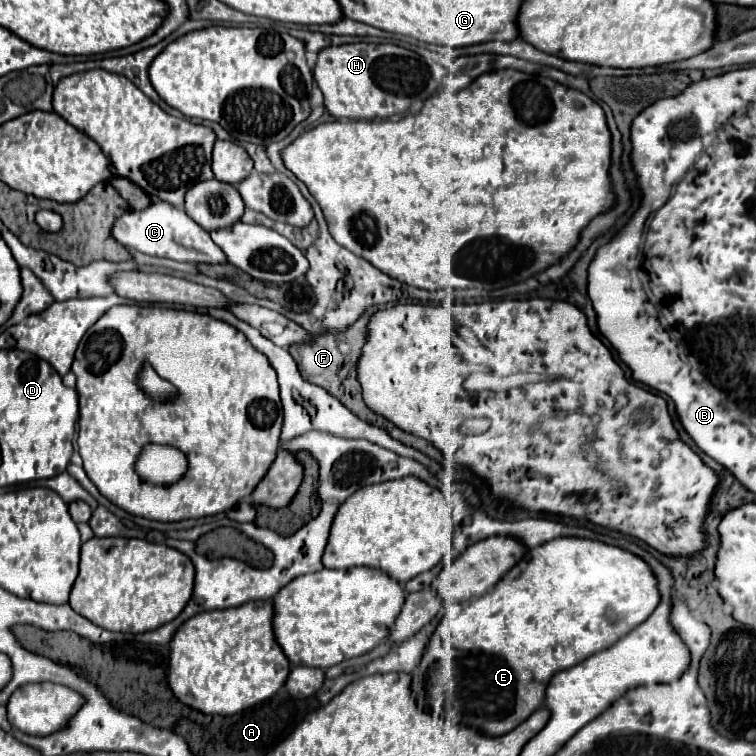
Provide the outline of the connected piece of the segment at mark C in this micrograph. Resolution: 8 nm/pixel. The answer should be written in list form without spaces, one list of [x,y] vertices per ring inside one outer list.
[[[168,202],[150,204],[144,210],[122,214],[120,218],[116,218],[112,226],[112,236],[126,248],[134,248],[148,256],[160,256],[178,262],[210,262],[210,264],[226,262],[226,256],[222,256],[222,250],[212,242],[210,234],[204,228],[198,228],[198,224],[190,216],[186,216],[184,210]]]

